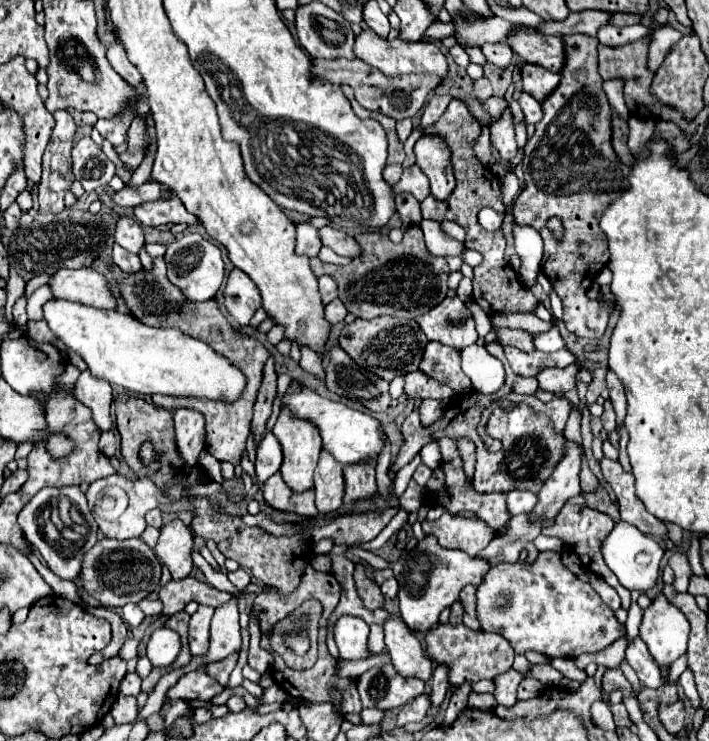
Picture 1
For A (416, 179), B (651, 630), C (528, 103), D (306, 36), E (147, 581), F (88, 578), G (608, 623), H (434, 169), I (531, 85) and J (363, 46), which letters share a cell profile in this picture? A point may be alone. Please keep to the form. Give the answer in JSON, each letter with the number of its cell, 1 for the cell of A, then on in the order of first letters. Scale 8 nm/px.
{"A":1,"B":2,"C":3,"D":4,"E":5,"F":5,"G":6,"H":7,"I":8,"J":9}

